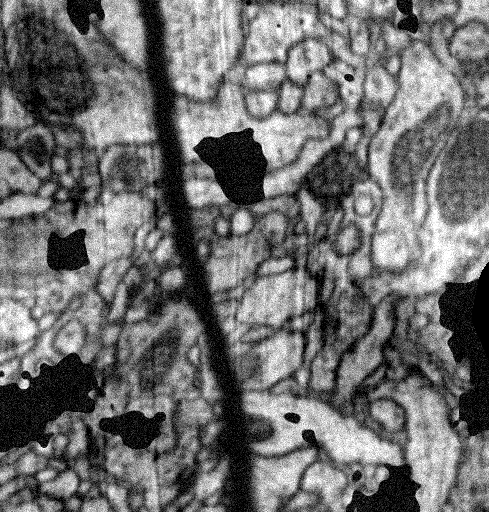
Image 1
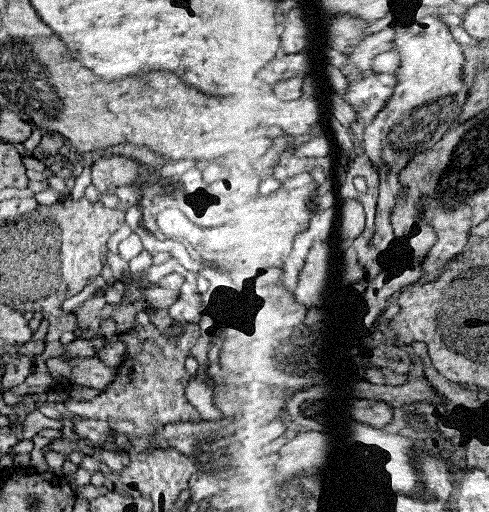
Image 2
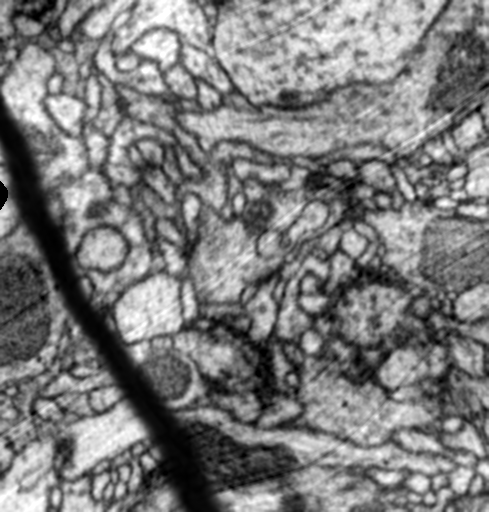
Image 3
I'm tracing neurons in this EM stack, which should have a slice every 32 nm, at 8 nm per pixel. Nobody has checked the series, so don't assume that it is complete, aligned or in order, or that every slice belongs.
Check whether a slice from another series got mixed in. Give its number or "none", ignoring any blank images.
none

